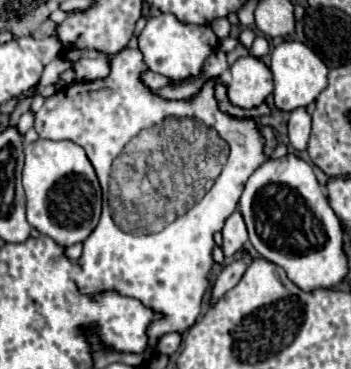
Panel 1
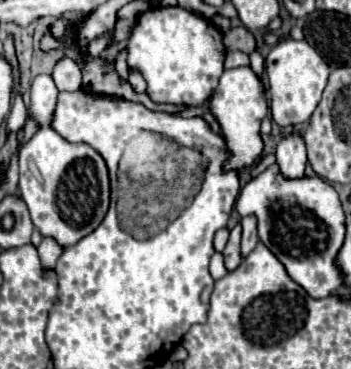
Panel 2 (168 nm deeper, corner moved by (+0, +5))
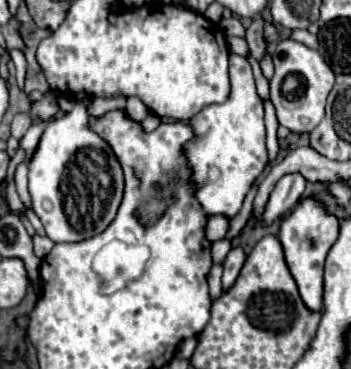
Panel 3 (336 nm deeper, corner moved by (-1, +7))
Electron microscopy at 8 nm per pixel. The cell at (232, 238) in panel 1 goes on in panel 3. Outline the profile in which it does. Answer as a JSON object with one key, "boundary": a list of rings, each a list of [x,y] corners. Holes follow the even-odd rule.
{"boundary":[[[237,245],[229,251],[229,255],[223,261],[223,269],[225,269],[223,271],[223,289],[229,289],[235,283],[243,263],[245,263],[245,253],[243,253],[243,247]]]}

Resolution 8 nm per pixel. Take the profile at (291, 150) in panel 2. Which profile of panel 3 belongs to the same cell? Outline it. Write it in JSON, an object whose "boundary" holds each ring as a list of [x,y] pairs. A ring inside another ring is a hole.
{"boundary":[[[287,173],[283,175],[271,197],[269,197],[269,203],[265,207],[265,213],[263,213],[263,223],[273,223],[277,221],[279,217],[283,217],[283,213],[289,213],[289,209],[299,201],[299,197],[303,195],[305,191],[305,177],[301,173]]]}

